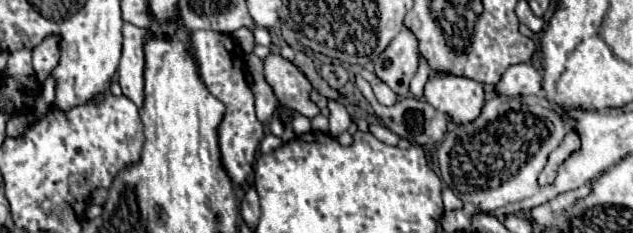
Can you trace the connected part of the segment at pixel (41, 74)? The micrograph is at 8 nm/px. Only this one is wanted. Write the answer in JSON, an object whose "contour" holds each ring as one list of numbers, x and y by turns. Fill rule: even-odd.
{"contour":[[47,37,41,45,37,45,33,49,33,69,35,69,37,81,43,83,51,75,51,71,55,69,57,63,59,63,57,39,55,37]]}

